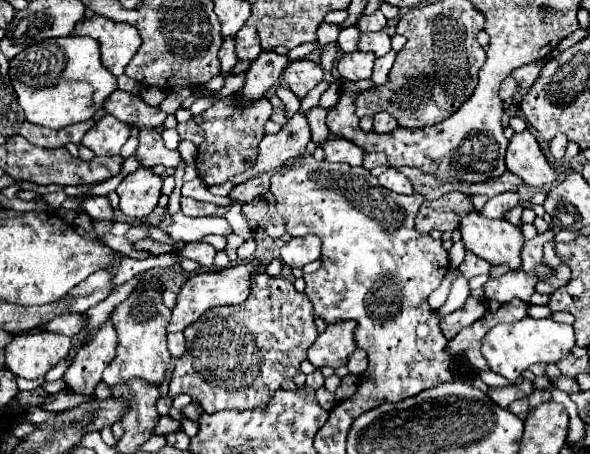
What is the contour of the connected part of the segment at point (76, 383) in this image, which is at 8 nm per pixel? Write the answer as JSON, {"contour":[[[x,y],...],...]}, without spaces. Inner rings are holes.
{"contour":[[[107,321],[87,345],[83,345],[77,355],[71,359],[69,369],[63,379],[67,387],[79,395],[91,397],[97,383],[101,381],[103,369],[115,357],[115,329]]]}

